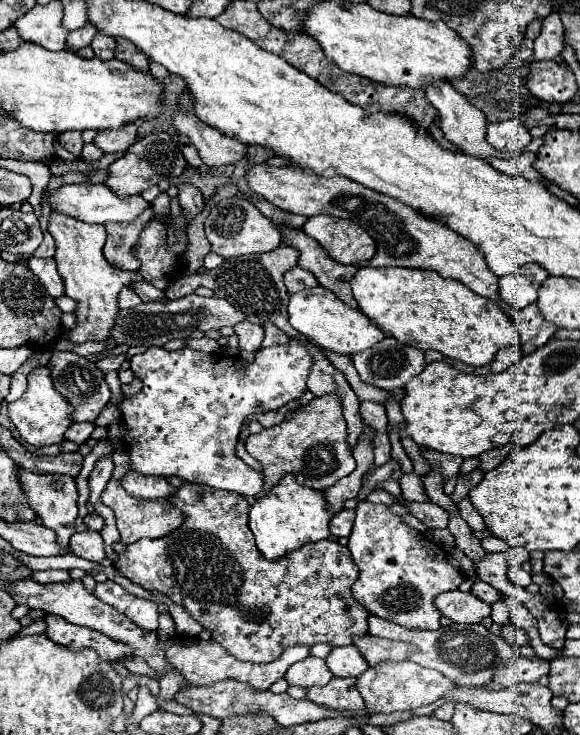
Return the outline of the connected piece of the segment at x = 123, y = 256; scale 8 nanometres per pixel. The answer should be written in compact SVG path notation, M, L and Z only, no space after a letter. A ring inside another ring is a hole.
M152 205L148 211L136 219L136 223L108 223L106 225L106 245L104 245L104 257L112 265L120 265L122 269L138 271L140 261L134 257L134 245L138 241L140 231L144 225L152 219Z

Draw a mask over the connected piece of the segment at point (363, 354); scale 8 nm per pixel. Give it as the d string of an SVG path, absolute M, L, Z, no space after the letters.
M384 337L380 343L376 343L372 349L368 351L360 351L352 357L352 363L360 375L360 379L368 385L374 385L374 387L380 387L380 389L386 389L386 391L396 391L400 389L406 381L410 381L412 377L420 375L422 369L426 367L426 361L424 361L424 351L416 349L416 347L408 347L408 345L402 345L400 341L392 339L392 337Z

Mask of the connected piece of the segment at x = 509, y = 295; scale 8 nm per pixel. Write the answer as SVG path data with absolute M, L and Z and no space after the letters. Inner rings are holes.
M532 263L528 265L528 273L510 273L500 277L500 297L508 301L516 309L524 309L530 303L536 303L538 289L542 281L548 277L546 269Z

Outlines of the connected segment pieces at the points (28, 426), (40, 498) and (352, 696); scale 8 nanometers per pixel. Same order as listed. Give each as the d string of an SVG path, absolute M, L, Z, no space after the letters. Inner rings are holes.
M42 365L42 367L36 367L34 371L30 371L28 391L18 401L8 403L8 415L10 415L12 423L16 425L20 437L34 447L62 443L64 431L72 425L72 411L74 411L74 407L56 391L48 365Z
M20 469L20 483L28 493L28 503L36 511L36 515L44 521L48 529L58 533L58 542L62 545L62 555L71 553L69 541L76 533L76 517L78 517L78 489L74 477L68 475L36 475Z
M332 677L328 685L324 687L310 687L308 689L308 699L318 705L326 705L332 709L340 711L352 711L356 717L362 715L364 711L364 701L362 695L356 689L356 679L354 677Z

